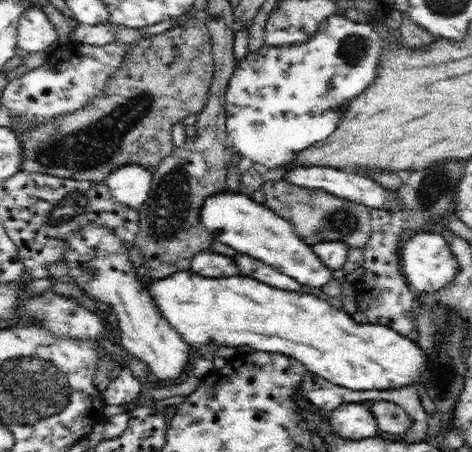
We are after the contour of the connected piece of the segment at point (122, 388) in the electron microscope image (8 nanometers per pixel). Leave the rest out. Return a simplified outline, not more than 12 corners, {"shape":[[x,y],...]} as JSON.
{"shape":[[120,363],[103,392],[105,405],[134,401],[142,381]]}

